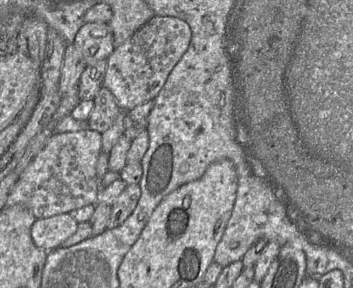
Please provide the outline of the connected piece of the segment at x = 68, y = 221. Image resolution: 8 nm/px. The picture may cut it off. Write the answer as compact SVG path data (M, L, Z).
M69 213L36 219L31 227L31 238L38 248L52 251L61 247L76 232L77 226L78 222Z

